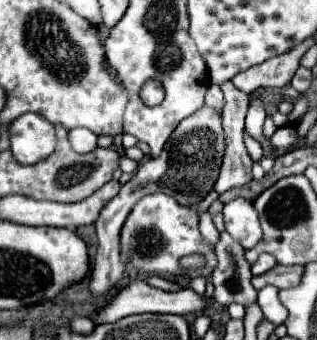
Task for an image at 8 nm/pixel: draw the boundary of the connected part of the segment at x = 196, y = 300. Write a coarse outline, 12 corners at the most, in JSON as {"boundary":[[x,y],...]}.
{"boundary":[[137,279],[91,319],[115,323],[135,313],[189,315],[207,309],[193,289],[167,293]]}

